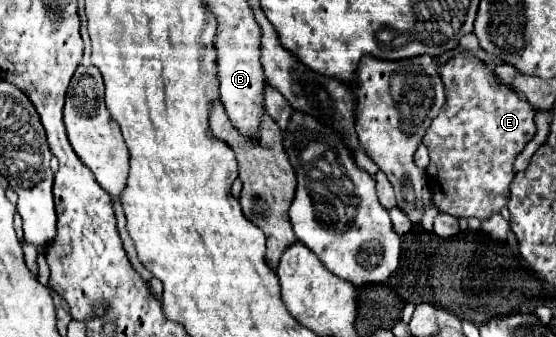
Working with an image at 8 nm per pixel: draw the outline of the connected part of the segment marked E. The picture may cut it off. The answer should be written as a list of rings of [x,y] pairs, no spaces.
[[[456,54],[452,60],[442,64],[438,72],[446,86],[446,104],[442,106],[440,114],[432,120],[422,140],[422,144],[430,152],[430,168],[426,176],[430,188],[434,190],[432,202],[440,212],[452,214],[456,218],[476,216],[484,220],[492,212],[500,212],[510,200],[514,158],[536,134],[534,108],[526,100],[518,98],[518,94],[510,86],[498,82],[490,68],[472,54]]]

